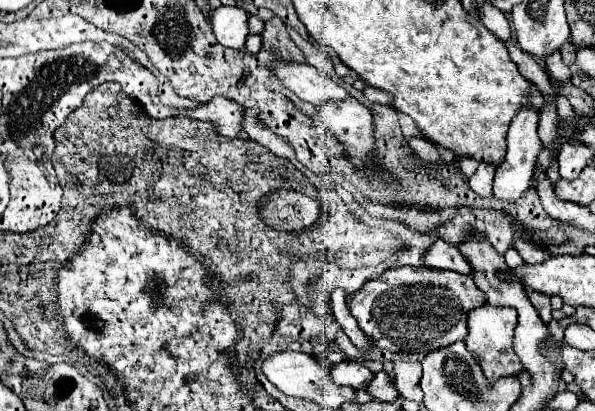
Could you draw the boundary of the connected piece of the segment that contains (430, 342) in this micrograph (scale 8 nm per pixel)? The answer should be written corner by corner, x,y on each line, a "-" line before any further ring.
429,267
387,269
377,279
367,281
357,293
347,297
347,307
351,315
357,319
359,327
375,347
389,349
389,351
407,351
407,353
429,353
445,345
451,345
455,341
465,341
467,313
485,303
487,303
485,293
481,293
481,289
473,285
473,279
469,275
461,275
455,271
429,269

